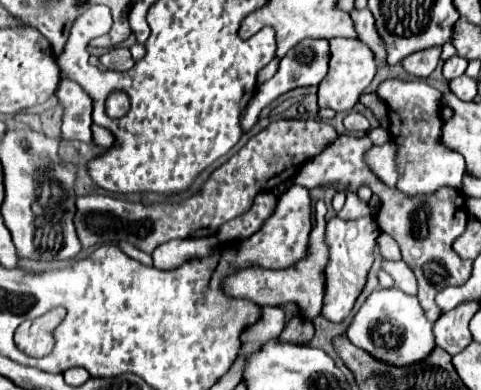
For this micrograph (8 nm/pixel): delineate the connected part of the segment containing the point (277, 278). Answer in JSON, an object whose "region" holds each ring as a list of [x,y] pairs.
{"region":[[[324,201],[316,203],[316,227],[312,229],[310,235],[310,249],[308,249],[308,259],[302,259],[300,263],[280,269],[280,271],[270,271],[262,267],[252,267],[238,271],[230,275],[224,281],[224,291],[228,297],[246,297],[252,299],[261,306],[281,306],[284,303],[296,303],[300,309],[300,315],[304,321],[312,321],[322,313],[324,305],[324,289],[326,289],[326,265],[328,265],[328,243],[326,243],[326,221],[324,221],[326,205]]]}

